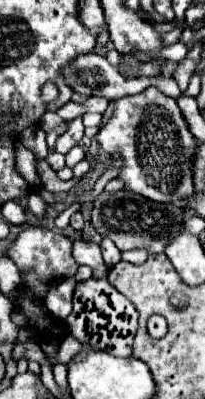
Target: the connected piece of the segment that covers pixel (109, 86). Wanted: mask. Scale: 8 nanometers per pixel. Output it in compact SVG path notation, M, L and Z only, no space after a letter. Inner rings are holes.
M85 54L85 56L77 56L77 60L73 60L73 66L65 68L65 80L69 80L69 84L73 84L75 92L79 94L89 94L89 96L103 96L107 100L115 100L121 96L129 96L129 94L137 94L143 92L147 86L155 86L165 95L178 98L181 91L173 78L163 77L138 77L125 78L123 74L117 72L117 68L99 54Z

